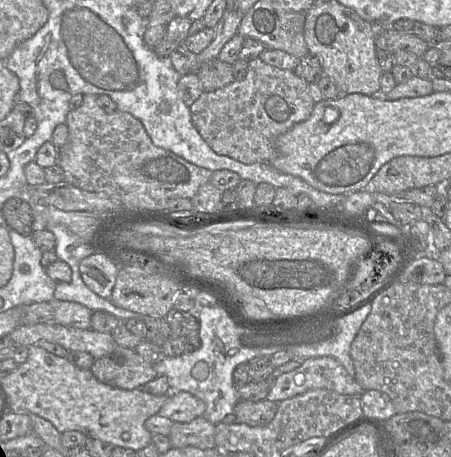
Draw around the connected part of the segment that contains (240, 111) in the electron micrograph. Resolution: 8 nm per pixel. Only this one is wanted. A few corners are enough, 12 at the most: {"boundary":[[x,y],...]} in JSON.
{"boundary":[[261,58],[204,91],[194,126],[220,155],[268,162],[309,118],[309,83]]}

